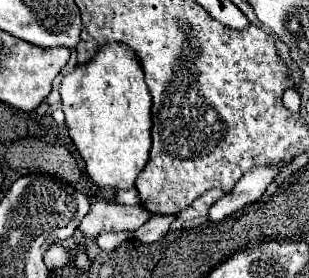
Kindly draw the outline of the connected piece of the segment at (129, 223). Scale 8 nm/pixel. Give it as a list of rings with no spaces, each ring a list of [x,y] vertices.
[[[96,202],[80,222],[80,230],[88,238],[96,238],[100,232],[122,232],[136,230],[146,224],[154,214],[142,206],[124,206],[114,202]]]

